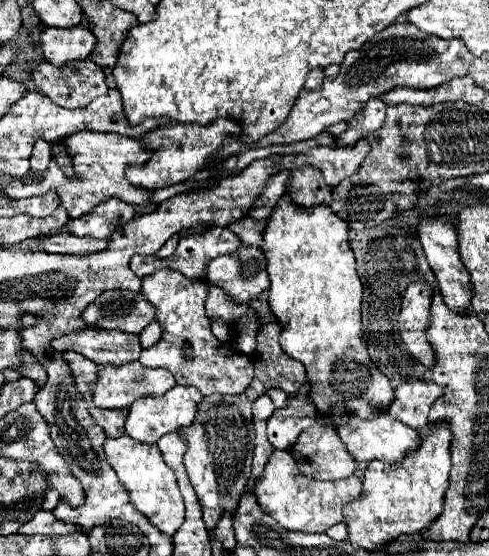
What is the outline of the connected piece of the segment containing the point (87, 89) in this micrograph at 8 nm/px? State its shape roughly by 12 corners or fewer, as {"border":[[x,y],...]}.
{"border":[[92,60],[36,66],[40,92],[68,110],[108,94]]}

